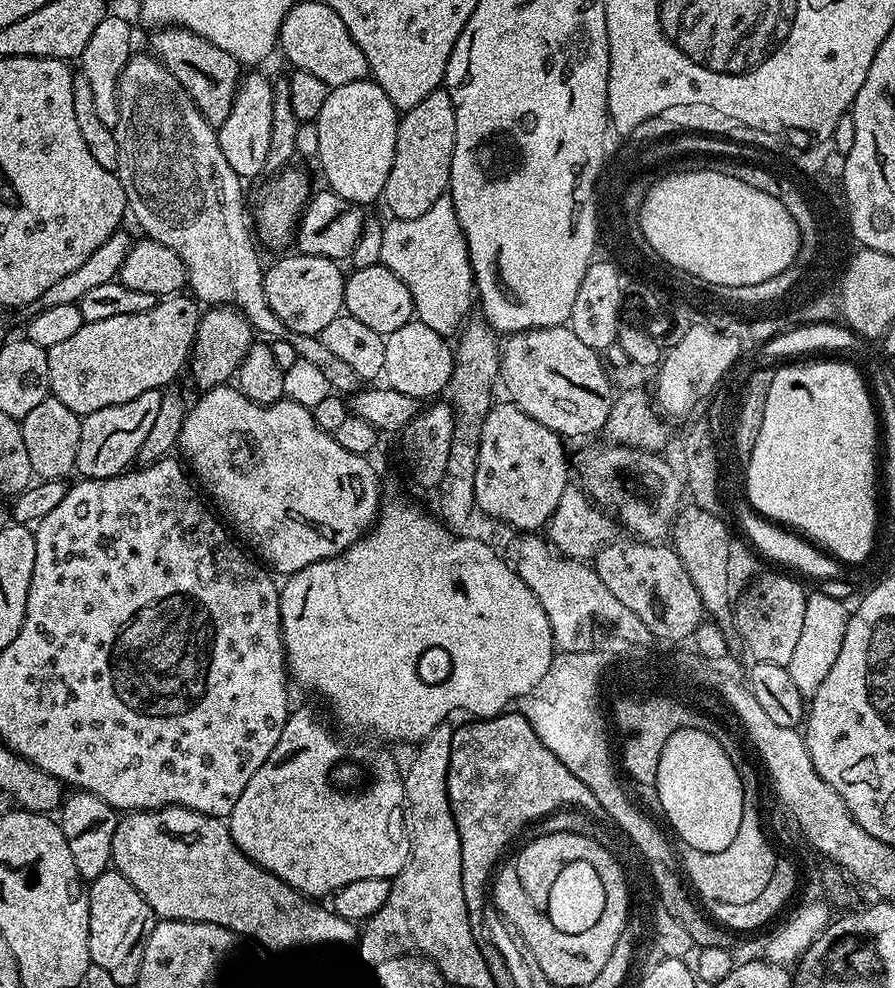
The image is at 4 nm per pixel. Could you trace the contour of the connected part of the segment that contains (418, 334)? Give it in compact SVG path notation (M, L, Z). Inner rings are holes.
M409 322L384 337L386 362L382 373L387 387L398 390L398 394L425 392L429 398L436 398L449 387L453 368L453 345L442 334L430 330L430 326Z

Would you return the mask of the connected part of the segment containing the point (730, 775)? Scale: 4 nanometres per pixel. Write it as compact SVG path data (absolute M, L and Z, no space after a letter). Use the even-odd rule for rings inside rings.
M684 728L670 734L660 755L654 785L660 808L672 823L673 833L677 837L688 836L688 840L692 840L692 844L700 844L700 848L724 848L724 844L736 836L736 824L740 824L740 784L736 784L740 775L736 769L737 761L728 757L724 746L702 728Z

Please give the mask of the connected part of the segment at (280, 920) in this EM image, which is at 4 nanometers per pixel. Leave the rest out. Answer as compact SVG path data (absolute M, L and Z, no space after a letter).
M169 806L119 817L114 830L112 864L144 898L152 913L162 920L198 920L221 924L250 937L257 945L276 952L317 952L320 956L344 956L358 944L358 928L353 921L332 911L315 899L294 890L282 878L270 874L242 854L219 816L207 816L192 808Z

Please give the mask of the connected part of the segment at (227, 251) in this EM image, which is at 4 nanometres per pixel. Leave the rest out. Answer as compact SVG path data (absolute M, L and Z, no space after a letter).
M137 51L128 59L116 87L118 122L114 131L118 142L118 166L115 174L124 187L131 219L133 216L140 223L144 231L141 233L147 239L162 242L162 246L170 246L170 250L182 258L184 268L188 271L187 287L201 305L231 305L243 313L259 335L260 332L264 335L261 337L287 339L290 346L294 346L299 359L313 363L318 366L318 370L322 370L322 374L326 374L326 382L330 382L333 393L351 394L360 391L360 376L354 374L354 370L350 370L342 358L326 350L319 336L289 332L282 318L278 318L278 314L274 314L270 308L270 302L266 302L266 268L263 263L260 265L260 256L256 253L258 244L249 217L248 220L244 217L244 188L240 185L243 184L242 177L230 170L230 162L226 162L226 154L222 154L222 146L216 137L217 129L200 113L178 78L174 78L174 74L170 74L168 67L157 60L155 55L145 52Z

